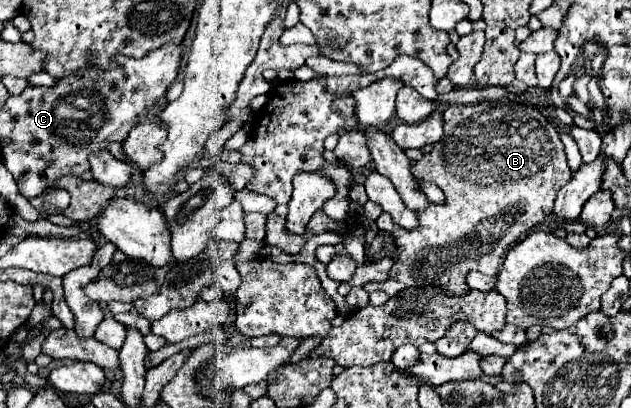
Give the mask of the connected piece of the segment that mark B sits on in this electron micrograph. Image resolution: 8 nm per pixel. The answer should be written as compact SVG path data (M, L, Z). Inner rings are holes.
M498 99L480 101L474 105L448 105L442 117L442 139L434 143L432 153L416 161L412 171L418 179L436 183L446 193L446 201L442 205L430 205L426 211L420 211L420 225L414 231L394 227L390 215L386 213L376 219L380 231L388 231L394 235L398 253L394 259L394 267L390 269L390 277L384 283L364 285L368 293L382 289L390 297L394 297L400 289L426 287L430 283L446 287L450 293L466 293L466 271L482 271L486 275L496 275L506 251L514 247L532 225L542 223L552 213L556 191L572 177L558 129L548 123L548 119L538 109L532 109L518 101Z

